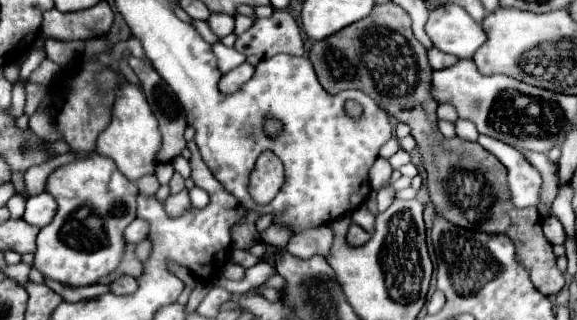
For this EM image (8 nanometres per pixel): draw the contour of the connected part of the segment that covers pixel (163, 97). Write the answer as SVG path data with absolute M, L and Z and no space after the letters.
M130 55L128 65L142 81L146 99L152 107L152 113L156 115L156 119L160 123L162 149L158 151L156 159L160 163L168 163L174 157L178 157L180 151L186 147L184 111L182 111L174 91L170 89L170 85L166 85L166 81L162 81L162 77L156 73L156 69L146 59L136 59Z

